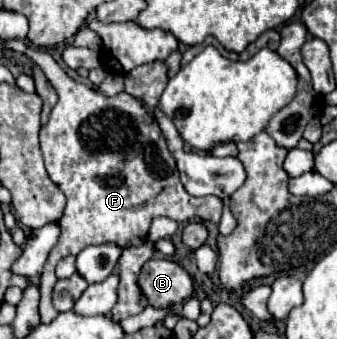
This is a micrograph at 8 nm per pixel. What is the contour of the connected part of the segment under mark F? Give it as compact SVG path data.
M30 47L26 55L46 73L58 93L50 121L40 129L46 171L66 195L66 209L58 221L62 233L40 277L40 321L50 323L58 315L50 295L56 283L54 267L62 257L78 255L84 247L100 243L114 243L122 249L140 245L146 241L154 217L168 217L176 223L192 219L218 223L222 201L212 195L188 195L180 183L178 167L164 133L142 101L126 91L106 97L90 85L76 83L48 53L34 47Z

